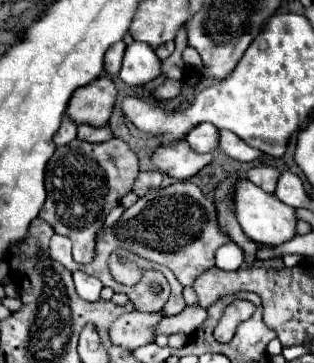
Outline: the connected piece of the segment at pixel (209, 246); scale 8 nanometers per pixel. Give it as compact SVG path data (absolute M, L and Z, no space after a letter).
M178 181L164 189L154 189L148 195L140 197L130 209L124 211L120 221L114 227L106 227L96 241L96 259L90 265L78 265L72 259L71 247L68 247L67 238L62 235L53 235L50 239L50 255L60 261L68 271L84 271L88 275L98 277L104 285L118 283L112 279L108 271L108 249L120 249L124 245L142 245L140 249L160 249L166 251L164 265L176 275L176 279L190 287L204 271L214 267L214 253L220 245L228 243L230 239L220 231L216 221L214 203L190 181Z

